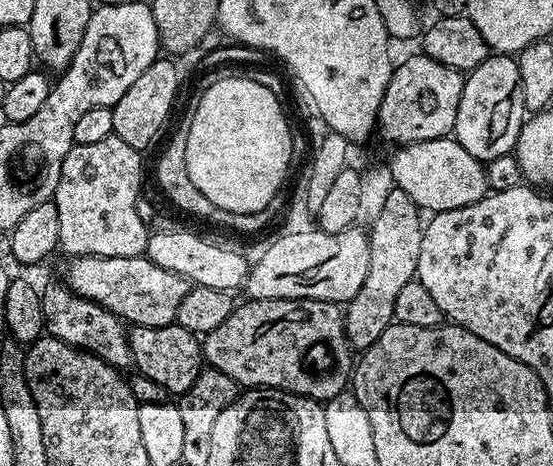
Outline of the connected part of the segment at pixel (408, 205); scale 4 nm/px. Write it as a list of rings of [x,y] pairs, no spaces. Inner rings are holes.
[[[391,189],[379,207],[379,215],[383,219],[395,219],[395,223],[379,223],[375,228],[370,228],[369,273],[365,273],[365,285],[357,289],[357,297],[346,304],[343,316],[347,342],[355,349],[373,345],[373,341],[377,341],[377,337],[381,337],[381,333],[385,333],[385,329],[393,322],[393,305],[403,286],[409,285],[416,278],[417,260],[421,257],[425,219],[409,193]]]

